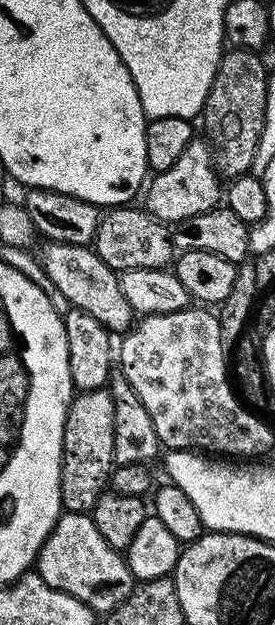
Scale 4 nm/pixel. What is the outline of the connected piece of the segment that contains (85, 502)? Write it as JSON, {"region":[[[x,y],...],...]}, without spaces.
{"region":[[[108,388],[78,392],[69,405],[61,452],[61,507],[67,513],[92,514],[99,495],[107,491],[115,462],[115,403]]]}

